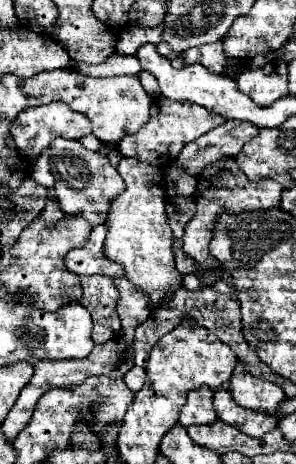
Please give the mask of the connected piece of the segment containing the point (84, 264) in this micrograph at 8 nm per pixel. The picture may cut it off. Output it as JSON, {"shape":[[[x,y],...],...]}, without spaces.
{"shape":[[[104,223],[96,225],[84,247],[68,251],[64,263],[72,273],[78,273],[78,275],[100,273],[100,275],[108,275],[112,279],[124,277],[124,267],[120,267],[120,263],[116,263],[104,255],[106,231],[108,231],[108,227]]]}

